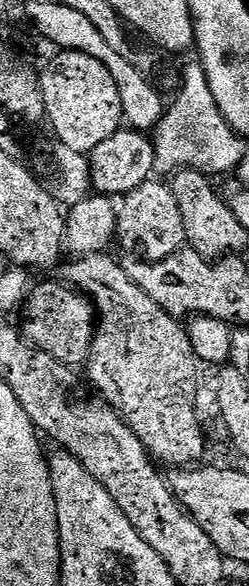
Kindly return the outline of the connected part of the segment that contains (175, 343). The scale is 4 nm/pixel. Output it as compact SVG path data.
M104 252L82 257L86 262L86 265L82 265L82 285L86 285L86 290L90 289L86 297L94 293L89 300L96 310L97 326L102 328L102 341L98 341L98 345L93 342L90 345L89 353L94 356L94 374L88 377L89 384L92 386L98 381L93 388L102 385L100 389L106 389L101 400L110 397L106 404L111 405L132 427L151 458L157 459L163 466L193 466L205 458L202 456L206 453L206 437L202 434L202 425L194 410L194 404L198 401L198 385L194 382L196 356L191 334L186 329L182 330L178 326L181 325L179 318L164 311L164 307L149 297L126 274L125 268L121 264L118 266L110 256L109 252Z

